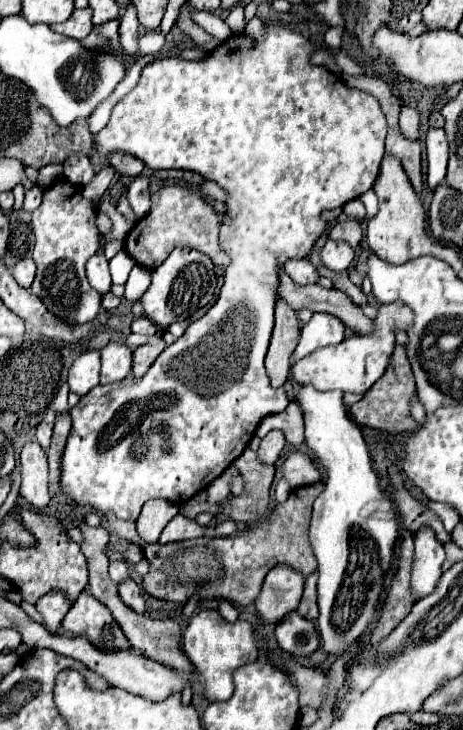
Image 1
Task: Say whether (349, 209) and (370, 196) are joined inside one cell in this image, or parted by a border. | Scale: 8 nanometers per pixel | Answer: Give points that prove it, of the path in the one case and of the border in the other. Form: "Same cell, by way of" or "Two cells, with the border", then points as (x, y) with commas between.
Two cells, with the border (360, 197), (366, 208), (365, 220)

